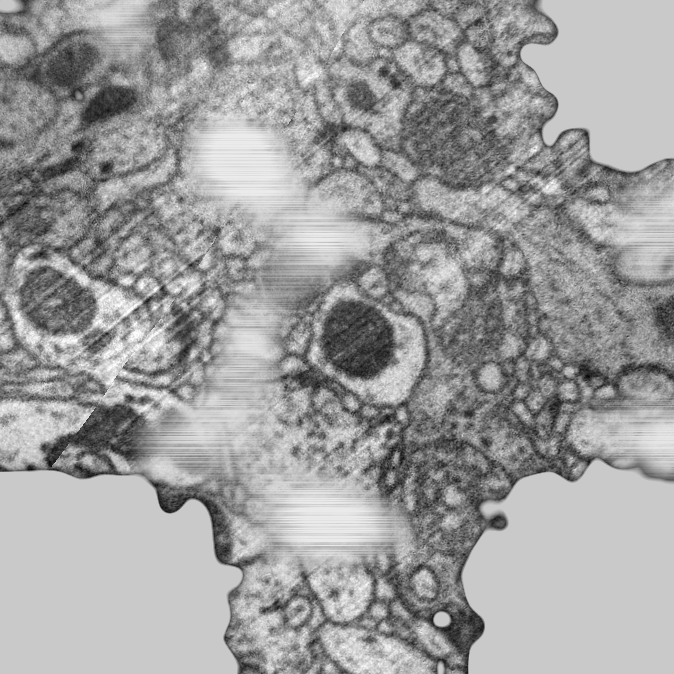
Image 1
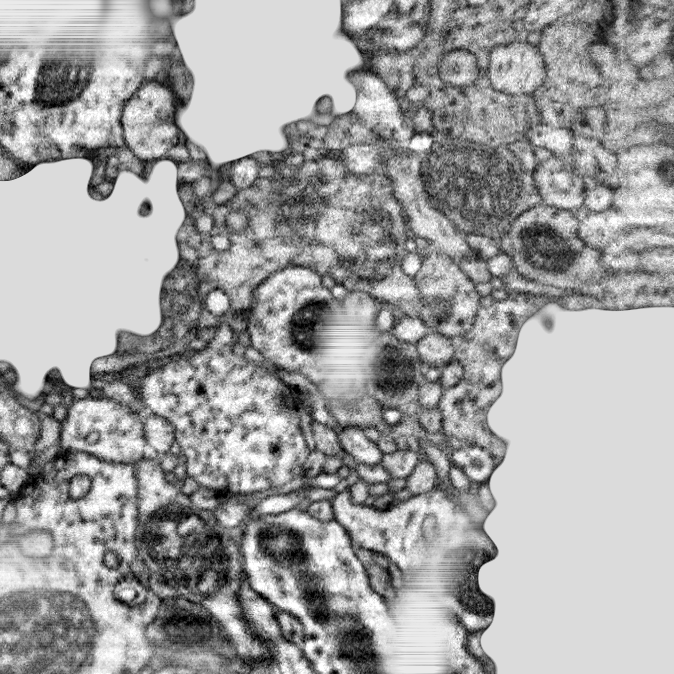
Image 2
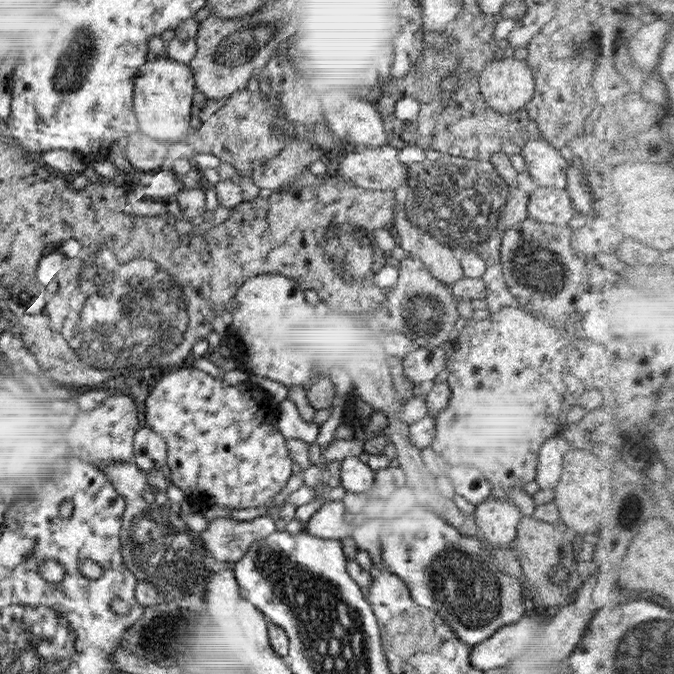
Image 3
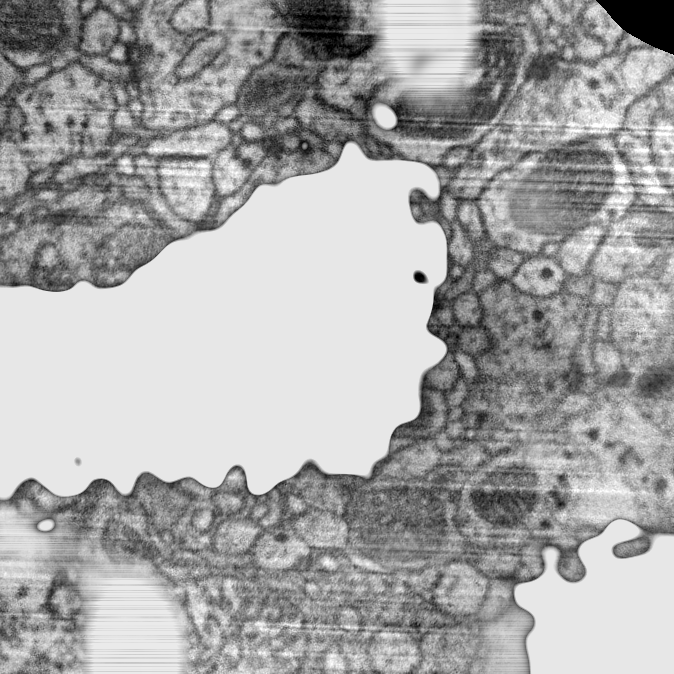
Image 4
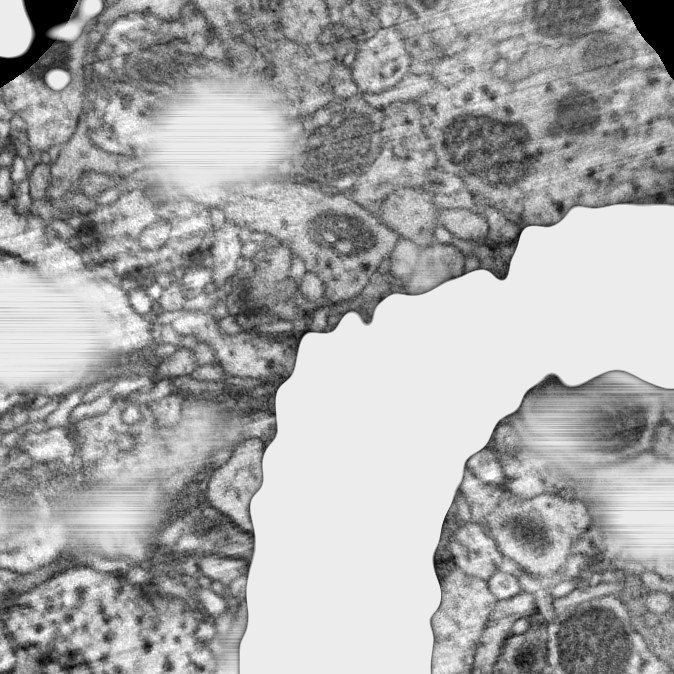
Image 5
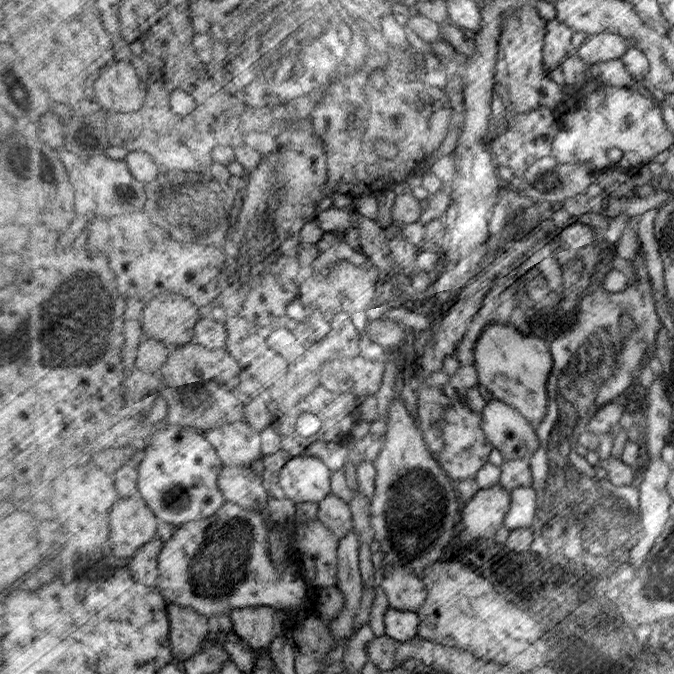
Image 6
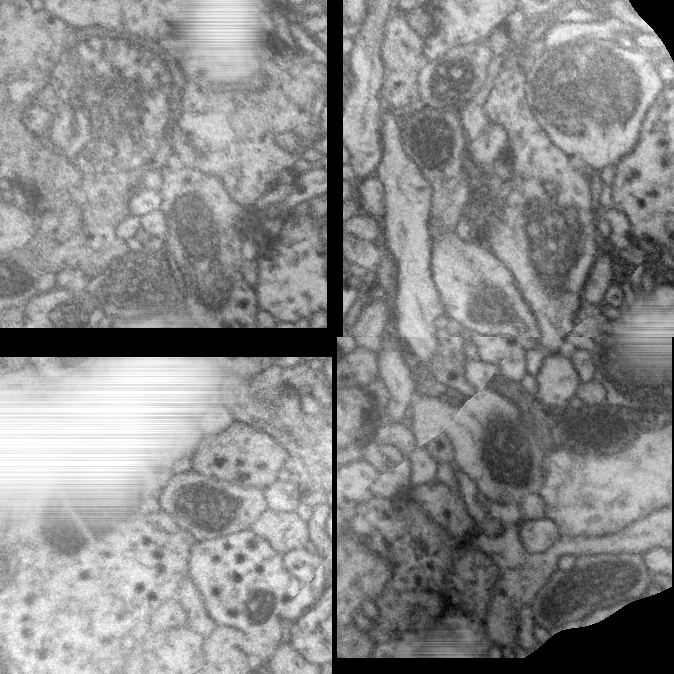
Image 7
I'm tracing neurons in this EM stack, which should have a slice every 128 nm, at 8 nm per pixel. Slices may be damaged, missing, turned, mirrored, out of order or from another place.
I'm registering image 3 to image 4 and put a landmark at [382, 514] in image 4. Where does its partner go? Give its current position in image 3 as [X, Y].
[439, 209]

